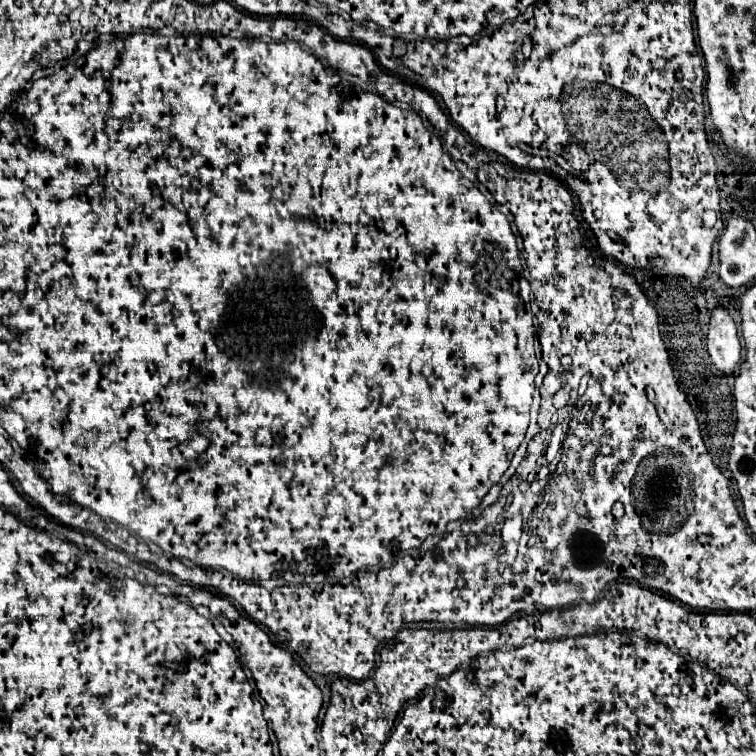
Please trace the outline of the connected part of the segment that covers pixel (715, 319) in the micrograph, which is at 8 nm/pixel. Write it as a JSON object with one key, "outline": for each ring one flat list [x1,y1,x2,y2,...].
{"outline":[[723,308,713,310,713,316,709,322,709,334,707,334,707,348,719,372,723,374,735,372,741,360,741,344,737,338,735,322]]}

